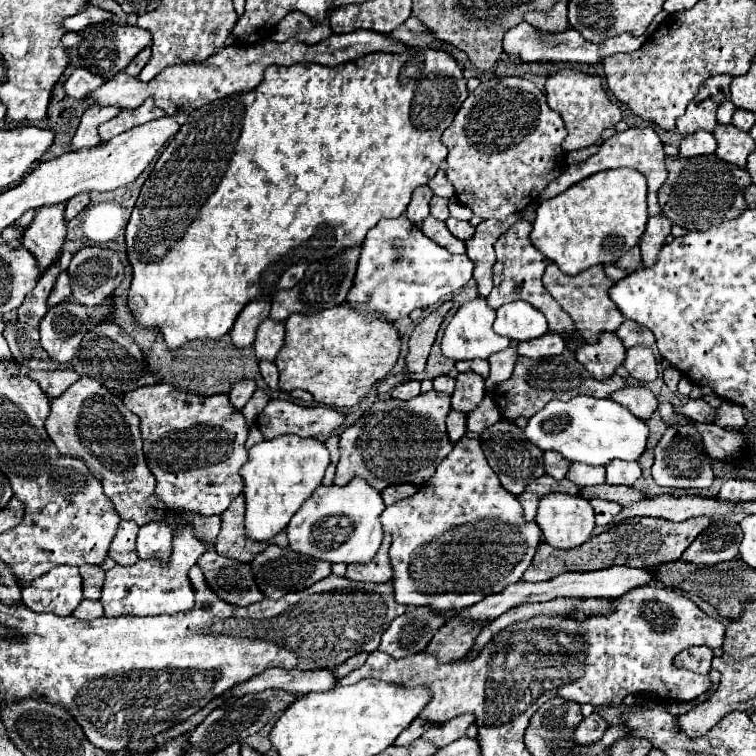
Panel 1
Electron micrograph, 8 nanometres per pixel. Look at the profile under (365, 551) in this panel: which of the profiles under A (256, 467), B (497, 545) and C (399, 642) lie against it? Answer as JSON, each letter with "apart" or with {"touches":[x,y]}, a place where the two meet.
{"A":{"touches":[301,506]},"B":{"touches":[381,522]},"C":"apart"}

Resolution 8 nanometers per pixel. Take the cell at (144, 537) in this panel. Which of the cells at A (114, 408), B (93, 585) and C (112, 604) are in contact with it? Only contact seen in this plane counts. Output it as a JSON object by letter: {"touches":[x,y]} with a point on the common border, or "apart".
{"A":{"touches":[158,521]},"B":"apart","C":{"touches":[160,559]}}

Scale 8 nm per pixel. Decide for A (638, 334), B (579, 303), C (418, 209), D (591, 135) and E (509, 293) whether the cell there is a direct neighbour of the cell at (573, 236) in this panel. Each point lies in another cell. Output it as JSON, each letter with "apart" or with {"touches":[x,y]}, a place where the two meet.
{"A":"apart","B":{"touches":[573,274]},"C":"apart","D":"apart","E":{"touches":[534,245]}}

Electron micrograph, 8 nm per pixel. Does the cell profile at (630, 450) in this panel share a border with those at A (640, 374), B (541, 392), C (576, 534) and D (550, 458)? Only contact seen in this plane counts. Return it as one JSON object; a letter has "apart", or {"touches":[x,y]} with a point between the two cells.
{"A":"apart","B":{"touches":[567,400]},"C":"apart","D":{"touches":[560,454]}}

